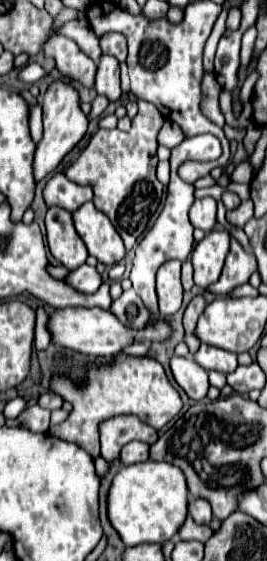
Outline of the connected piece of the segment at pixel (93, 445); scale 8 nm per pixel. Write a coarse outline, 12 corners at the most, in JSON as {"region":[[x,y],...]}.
{"region":[[117,355],[83,387],[55,377],[73,405],[53,435],[99,457],[99,425],[137,415],[158,431],[181,411],[161,363]]}

